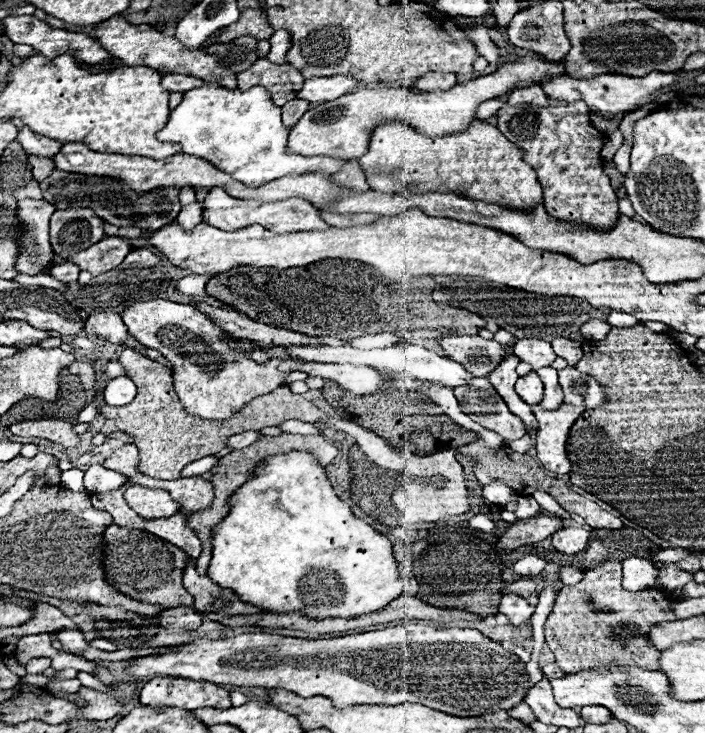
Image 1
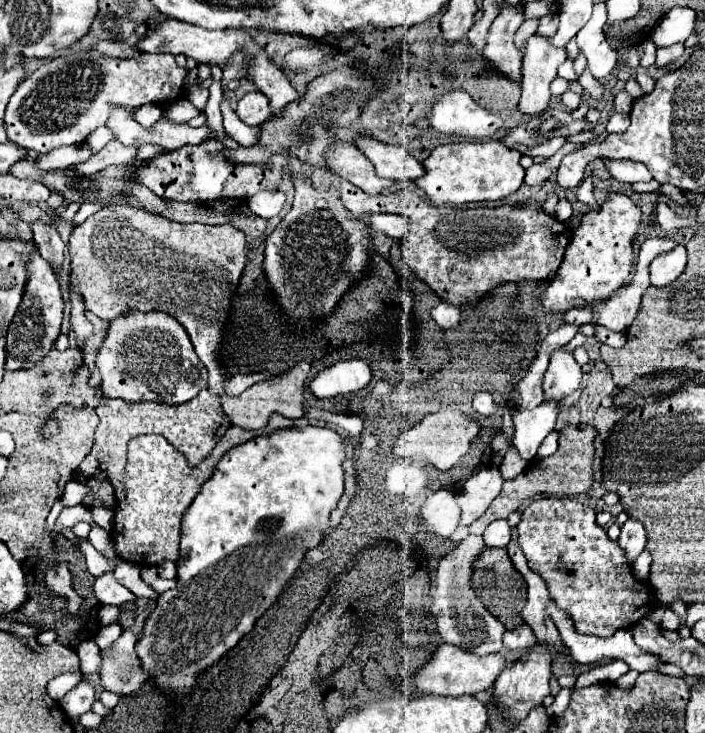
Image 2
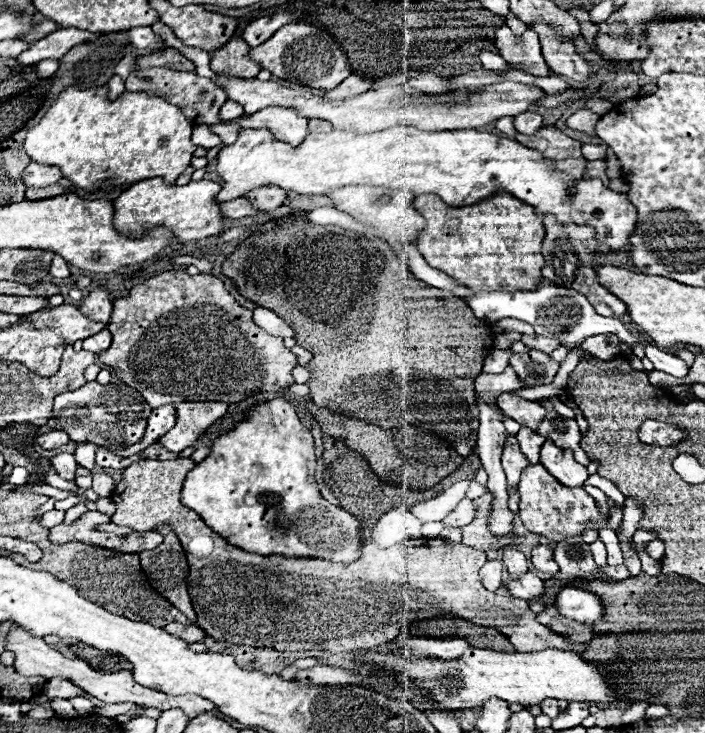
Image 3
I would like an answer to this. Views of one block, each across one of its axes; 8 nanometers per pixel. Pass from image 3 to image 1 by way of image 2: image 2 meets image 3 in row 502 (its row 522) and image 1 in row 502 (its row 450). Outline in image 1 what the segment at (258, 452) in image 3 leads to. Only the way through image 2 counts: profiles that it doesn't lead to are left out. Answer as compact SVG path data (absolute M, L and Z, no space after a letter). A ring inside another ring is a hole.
M302 450L266 458L254 470L254 476L230 496L226 518L212 530L214 546L208 576L224 588L234 588L242 600L270 612L306 612L314 618L352 618L384 608L404 590L390 540L352 514L348 504L340 500L330 486L324 466Z

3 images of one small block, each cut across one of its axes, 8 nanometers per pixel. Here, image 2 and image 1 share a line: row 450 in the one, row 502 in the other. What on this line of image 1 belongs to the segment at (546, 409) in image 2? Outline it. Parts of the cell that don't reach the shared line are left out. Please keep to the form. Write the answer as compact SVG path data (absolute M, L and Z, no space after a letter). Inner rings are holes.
M520 496L518 498L518 508L516 508L518 518L530 518L530 516L536 516L538 512L540 512L540 506L532 496Z

